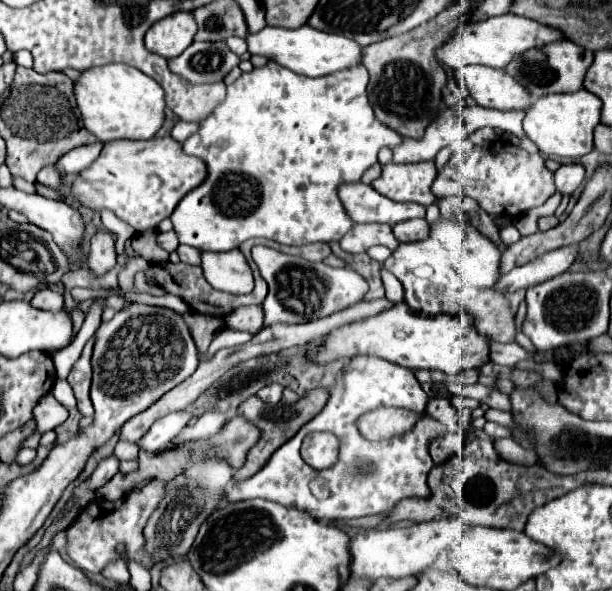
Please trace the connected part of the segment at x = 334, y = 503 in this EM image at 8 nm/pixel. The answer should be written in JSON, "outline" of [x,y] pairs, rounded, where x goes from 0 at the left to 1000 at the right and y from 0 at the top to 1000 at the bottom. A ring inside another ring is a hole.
{"outline":[[[580,602],[551,633],[547,653],[538,660],[538,677],[531,690],[508,714],[502,714],[475,745],[469,745],[417,805],[391,819],[374,819],[371,846],[391,849],[407,843],[430,843],[459,856],[482,856],[485,863],[502,866],[515,880],[574,880],[606,870],[629,870],[658,843],[694,843],[701,839],[698,802],[708,792],[701,751],[704,745],[730,731],[721,714],[714,714],[694,697],[698,677],[701,673],[681,646],[675,626],[652,623],[632,609],[606,602]],[[623,687],[662,690],[678,697],[685,707],[668,731],[632,745],[606,748],[590,738],[583,711],[596,697],[616,694]],[[525,728],[547,734],[557,758],[547,788],[515,795],[495,782],[489,758],[505,731]]]}

